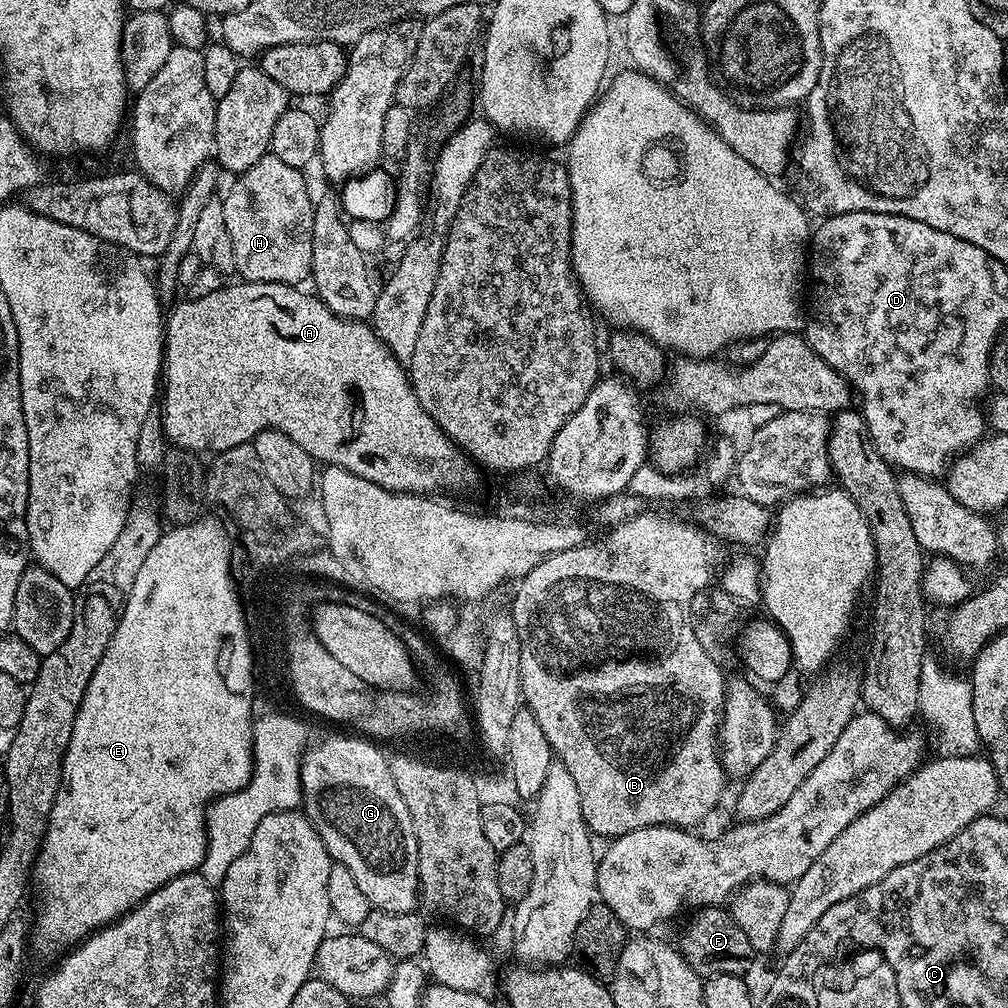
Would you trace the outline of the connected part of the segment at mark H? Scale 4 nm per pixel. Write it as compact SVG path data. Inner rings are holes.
M266 155L258 158L250 170L239 173L236 180L222 196L226 214L226 231L234 246L236 272L239 279L254 284L290 284L303 285L312 275L311 255L314 249L311 239L314 238L314 196L308 193L308 184L304 181L305 173L294 166L286 166L282 158Z

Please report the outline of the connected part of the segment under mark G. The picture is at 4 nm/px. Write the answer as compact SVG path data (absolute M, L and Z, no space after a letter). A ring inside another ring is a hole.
M346 735L332 736L321 744L311 745L302 764L302 811L318 830L333 861L344 864L346 870L354 874L362 894L366 894L373 908L394 914L417 911L421 903L418 838L414 834L414 822L410 822L410 810L406 810L406 802L402 802L402 794L398 794L398 786L394 786L389 757L384 757L371 739Z

